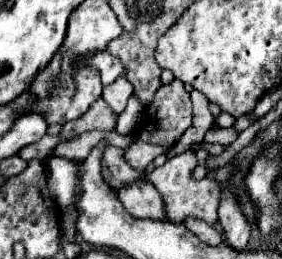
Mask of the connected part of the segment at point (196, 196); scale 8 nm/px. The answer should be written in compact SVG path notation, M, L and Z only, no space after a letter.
M186 150L186 152L182 152L182 154L174 156L174 158L166 160L164 166L154 168L146 176L146 180L152 182L158 188L158 192L162 194L162 198L166 202L166 214L168 214L170 222L182 224L184 218L188 218L188 216L204 220L208 224L214 224L218 220L216 210L218 210L218 202L220 202L220 194L222 194L220 192L220 184L214 178L210 178L210 176L206 176L202 180L194 180L192 178L192 170L196 168L196 164L198 162L196 162L194 150Z

